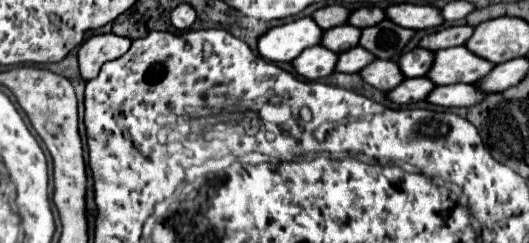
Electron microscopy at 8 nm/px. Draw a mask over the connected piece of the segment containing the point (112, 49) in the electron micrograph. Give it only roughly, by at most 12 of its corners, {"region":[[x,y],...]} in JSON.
{"region":[[91,36],[77,52],[81,76],[95,78],[105,62],[121,58],[131,40]]}

